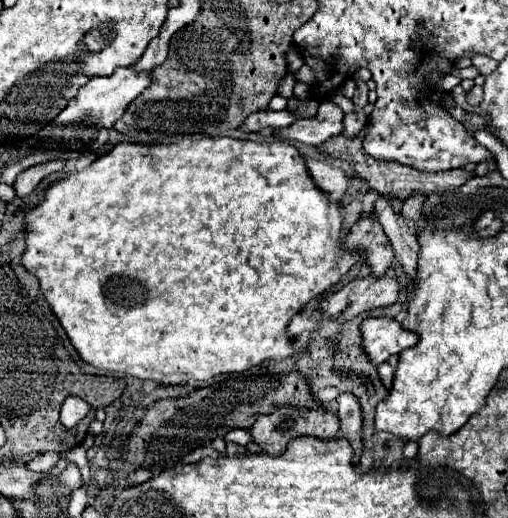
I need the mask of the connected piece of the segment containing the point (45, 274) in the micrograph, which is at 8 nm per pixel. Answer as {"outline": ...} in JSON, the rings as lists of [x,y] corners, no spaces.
{"outline":[[[188,136],[176,144],[154,146],[120,142],[88,168],[52,184],[46,190],[44,200],[26,214],[26,250],[22,254],[22,266],[38,278],[48,306],[60,320],[72,346],[84,362],[100,370],[122,372],[132,378],[154,380],[164,386],[188,384],[192,380],[204,382],[218,374],[244,372],[266,360],[282,360],[292,354],[292,340],[286,334],[286,326],[292,316],[298,314],[312,298],[338,284],[342,274],[350,270],[350,264],[360,260],[358,252],[348,252],[340,244],[342,216],[344,208],[330,202],[328,194],[314,186],[304,158],[286,142],[252,142],[230,136]]]}

